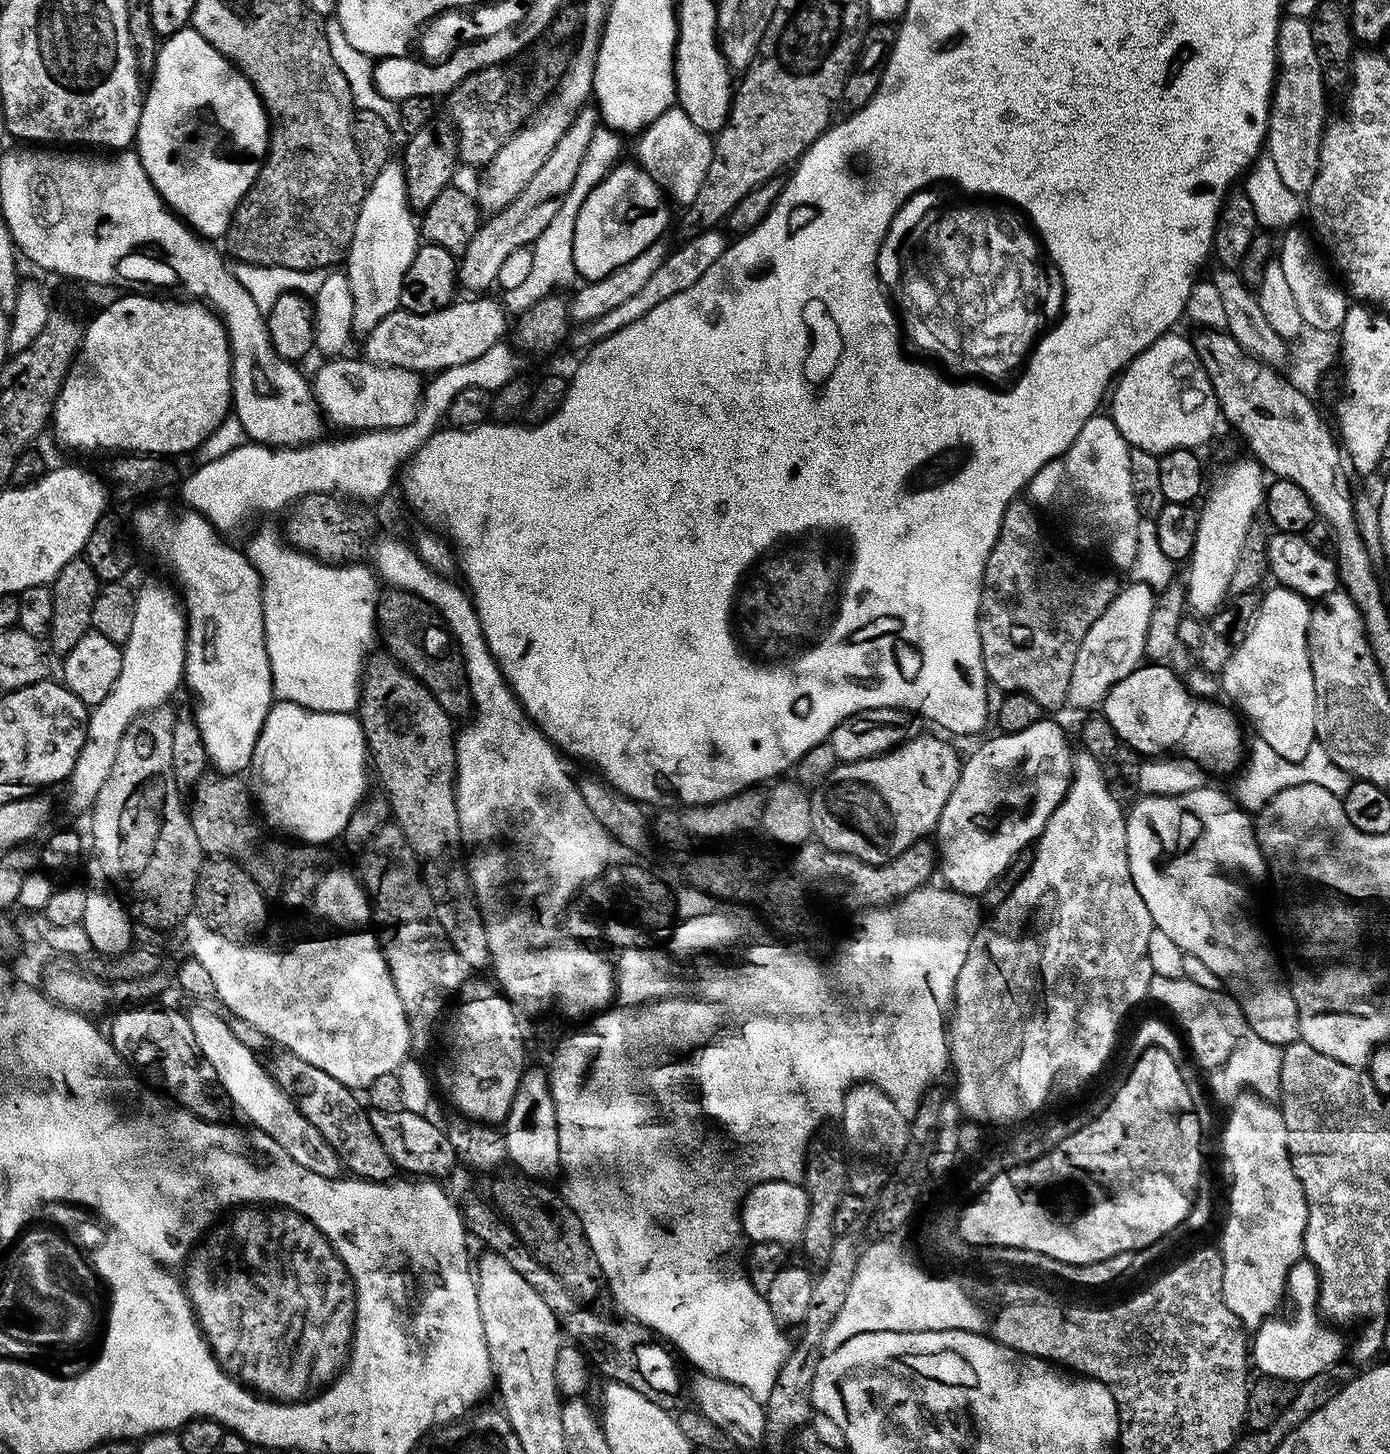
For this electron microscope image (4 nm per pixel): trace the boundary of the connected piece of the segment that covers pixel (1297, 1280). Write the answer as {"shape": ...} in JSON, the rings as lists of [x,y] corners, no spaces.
{"shape":[[[1301,1258],[1288,1275],[1287,1299],[1292,1300],[1292,1317],[1289,1320],[1269,1318],[1255,1329],[1250,1340],[1250,1360],[1257,1373],[1277,1376],[1293,1382],[1306,1381],[1328,1367],[1341,1363],[1346,1352],[1346,1340],[1339,1336],[1335,1327],[1322,1319],[1320,1309],[1320,1275],[1306,1258]]]}

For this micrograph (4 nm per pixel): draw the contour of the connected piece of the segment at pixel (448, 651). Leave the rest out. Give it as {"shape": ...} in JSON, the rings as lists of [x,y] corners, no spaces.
{"shape":[[[389,587],[384,591],[379,593],[376,602],[376,630],[379,643],[384,643],[383,651],[393,656],[410,675],[418,678],[418,682],[422,682],[422,686],[426,686],[426,690],[430,690],[430,694],[438,698],[438,706],[442,706],[442,710],[446,710],[448,716],[459,718],[465,715],[464,717],[467,717],[473,711],[470,686],[462,667],[460,653],[444,619],[440,617],[434,605],[418,598],[418,594],[394,587]]]}

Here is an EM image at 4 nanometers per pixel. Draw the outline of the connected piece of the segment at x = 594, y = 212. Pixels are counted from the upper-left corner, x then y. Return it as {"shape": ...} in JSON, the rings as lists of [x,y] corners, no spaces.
{"shape":[[[617,163],[586,194],[586,202],[578,210],[578,222],[574,222],[574,266],[588,282],[606,278],[618,266],[626,266],[626,262],[638,258],[638,254],[665,235],[669,204],[665,193],[643,168],[624,163]]]}

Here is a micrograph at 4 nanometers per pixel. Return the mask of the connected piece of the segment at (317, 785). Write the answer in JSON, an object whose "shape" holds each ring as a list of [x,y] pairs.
{"shape":[[[277,699],[266,714],[250,765],[250,788],[263,819],[280,832],[297,836],[308,846],[321,846],[327,840],[343,837],[352,813],[365,799],[364,787],[370,780],[370,753],[359,719],[347,712],[315,712],[289,700]]]}

